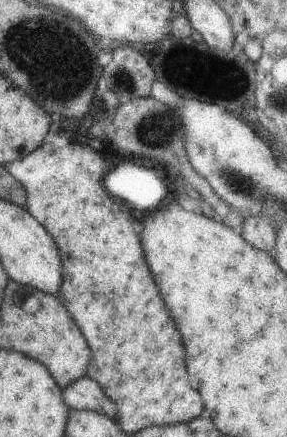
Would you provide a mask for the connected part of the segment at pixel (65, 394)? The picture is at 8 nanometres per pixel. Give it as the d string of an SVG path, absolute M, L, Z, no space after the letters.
M80 377L80 379L76 379L76 383L69 383L64 389L61 389L61 394L64 403L70 409L95 411L114 419L116 417L114 403L110 403L110 399L106 399L106 395L98 387L98 383L94 383L92 379Z

